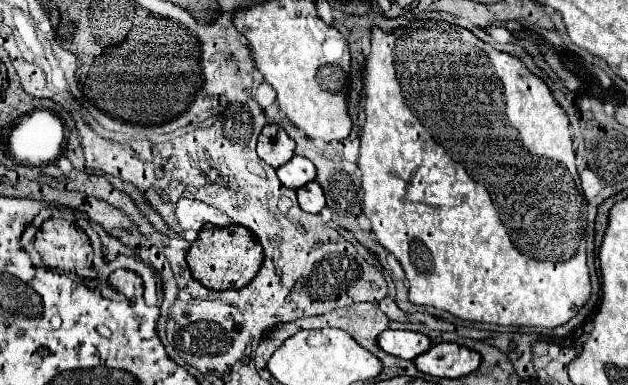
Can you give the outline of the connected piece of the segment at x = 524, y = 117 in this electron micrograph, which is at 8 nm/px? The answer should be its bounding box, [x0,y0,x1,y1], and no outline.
[359,24,591,328]

